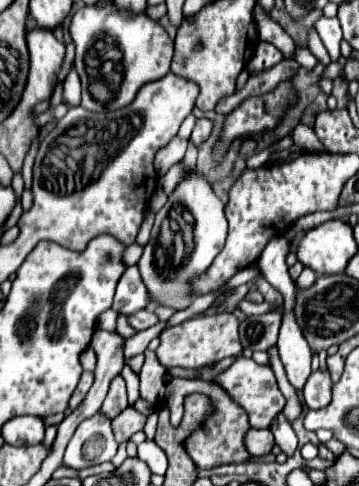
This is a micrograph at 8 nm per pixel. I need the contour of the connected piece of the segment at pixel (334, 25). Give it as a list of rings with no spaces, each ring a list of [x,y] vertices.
[[[320,17],[316,23],[314,23],[316,31],[320,33],[320,39],[324,41],[324,47],[328,49],[332,61],[338,61],[340,57],[340,43],[342,43],[342,29],[340,29],[340,23],[338,19],[328,19],[328,17]]]

